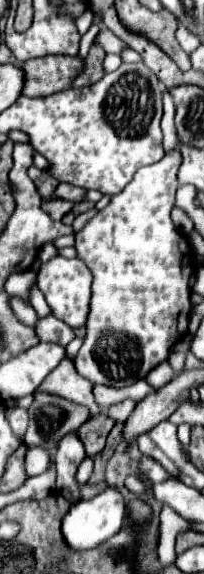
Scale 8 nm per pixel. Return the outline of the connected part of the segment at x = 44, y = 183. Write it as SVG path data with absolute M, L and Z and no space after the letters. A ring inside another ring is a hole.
M35 166L29 168L29 178L35 182L35 186L37 186L39 196L43 198L43 202L47 202L47 200L53 196L55 188L57 188L57 180L53 180L49 172L39 170L39 168L35 168Z

